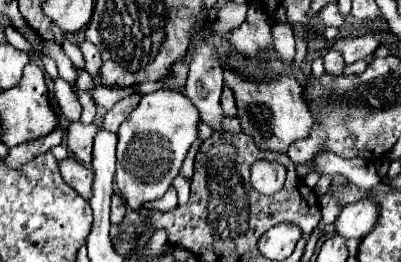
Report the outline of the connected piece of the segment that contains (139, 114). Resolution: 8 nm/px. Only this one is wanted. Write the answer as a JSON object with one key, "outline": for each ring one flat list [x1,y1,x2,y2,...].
{"outline":[[157,90,143,94,139,106,131,112,127,122,119,126,117,142,117,174,115,182,127,206,135,212,147,200,161,198,179,174,179,168,197,140,199,134,199,110,187,100,183,92,177,90]]}

